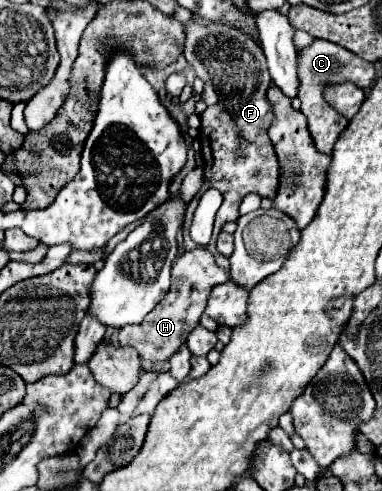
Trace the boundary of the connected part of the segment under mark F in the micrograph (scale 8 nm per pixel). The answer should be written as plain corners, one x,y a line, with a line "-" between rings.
193,20
185,22
185,48
183,56
193,66
195,74
205,82
201,98
207,102
207,110
201,114
199,142
203,156
204,181
199,194
188,205
183,224
183,248
195,250
197,244
191,240
189,233
193,214
202,194
209,188
217,188
223,194
223,204
215,216
215,228
207,250
215,256
215,240
221,232
223,222
239,218
241,200
255,192
263,198
275,198
279,188
279,160
275,146
269,140
269,126
275,120
273,106
267,100
267,90
271,86
271,76
267,70
267,60
259,44
241,30
231,26
199,26

